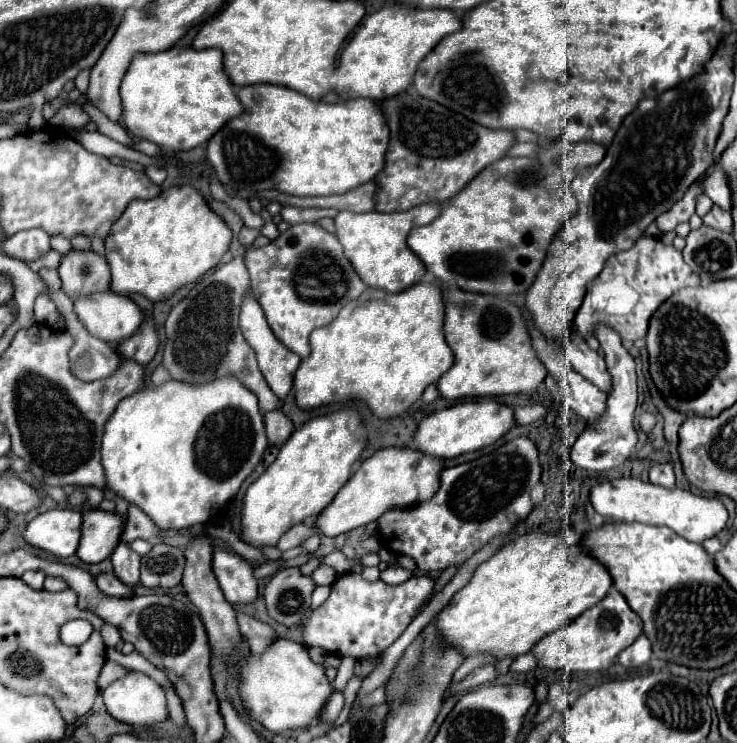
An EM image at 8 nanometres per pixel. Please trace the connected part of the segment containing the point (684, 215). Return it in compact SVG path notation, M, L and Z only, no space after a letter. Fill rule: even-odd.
M694 183L694 185L686 191L686 195L672 205L672 209L668 209L664 215L660 215L660 217L656 219L658 229L660 229L660 231L674 231L674 227L676 227L678 223L688 221L688 219L692 217L692 213L694 213L696 195L700 195L700 193L702 193L702 191L700 191L698 183Z

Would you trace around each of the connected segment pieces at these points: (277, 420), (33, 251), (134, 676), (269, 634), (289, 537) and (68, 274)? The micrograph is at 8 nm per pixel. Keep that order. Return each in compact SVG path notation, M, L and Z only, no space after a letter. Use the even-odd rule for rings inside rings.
M270 411L264 415L264 425L266 425L266 433L268 433L268 441L270 445L284 445L288 435L294 431L292 421L282 413L282 411Z
M26 229L4 241L2 249L18 259L36 261L50 251L50 237L44 229Z
M130 671L128 675L112 681L112 685L108 685L102 691L102 697L104 697L104 705L106 705L108 713L122 723L144 727L144 725L154 725L158 721L164 721L168 717L164 689L154 679L150 679L148 675L138 673L138 671Z
M236 613L236 621L238 621L238 627L240 627L240 633L248 641L248 647L256 653L262 653L278 637L276 631L270 625L258 623L258 619L254 619L246 613Z
M304 523L294 525L294 527L290 527L290 529L280 537L278 549L280 549L280 551L288 551L288 549L294 549L294 547L300 547L300 545L302 545L310 535L314 535L314 533L316 533L314 527L308 527L308 525L304 525Z
M70 249L66 255L62 255L58 273L64 293L72 299L78 295L110 291L110 265L106 257L94 253L92 249Z

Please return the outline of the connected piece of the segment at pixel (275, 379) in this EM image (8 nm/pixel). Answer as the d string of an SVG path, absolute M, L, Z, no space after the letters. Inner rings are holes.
M248 291L242 299L242 305L240 305L240 331L244 335L244 339L252 345L254 353L256 353L256 359L258 359L258 367L266 379L266 383L270 385L270 389L280 397L284 399L288 395L288 391L292 389L292 381L294 381L294 373L300 365L300 357L292 351L288 351L288 347L284 347L276 335L272 335L272 329L268 327L266 319L264 319L264 311L260 307L260 303L256 301L256 297L252 295L252 291Z

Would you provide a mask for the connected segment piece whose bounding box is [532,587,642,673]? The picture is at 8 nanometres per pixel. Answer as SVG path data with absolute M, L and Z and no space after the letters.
M614 587L608 595L596 603L596 607L584 611L572 623L566 623L562 629L546 635L532 647L532 653L538 657L538 667L554 669L554 671L606 671L610 669L620 651L630 647L638 635L642 633L640 617L628 607L624 595L620 595Z

